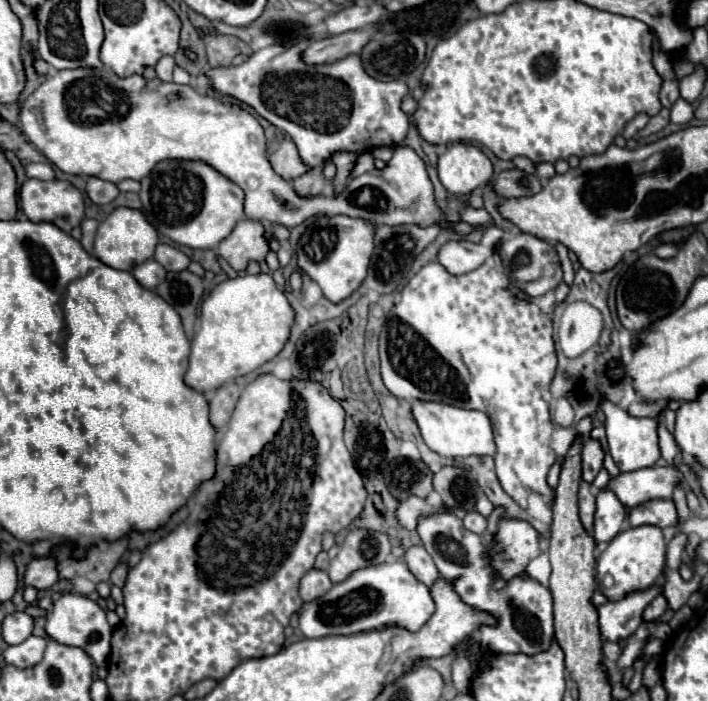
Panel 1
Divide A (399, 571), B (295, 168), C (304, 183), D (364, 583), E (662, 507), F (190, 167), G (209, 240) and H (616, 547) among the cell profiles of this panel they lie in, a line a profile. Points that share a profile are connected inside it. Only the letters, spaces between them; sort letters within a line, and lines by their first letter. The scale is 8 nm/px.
A D
B
C
E
F G
H

